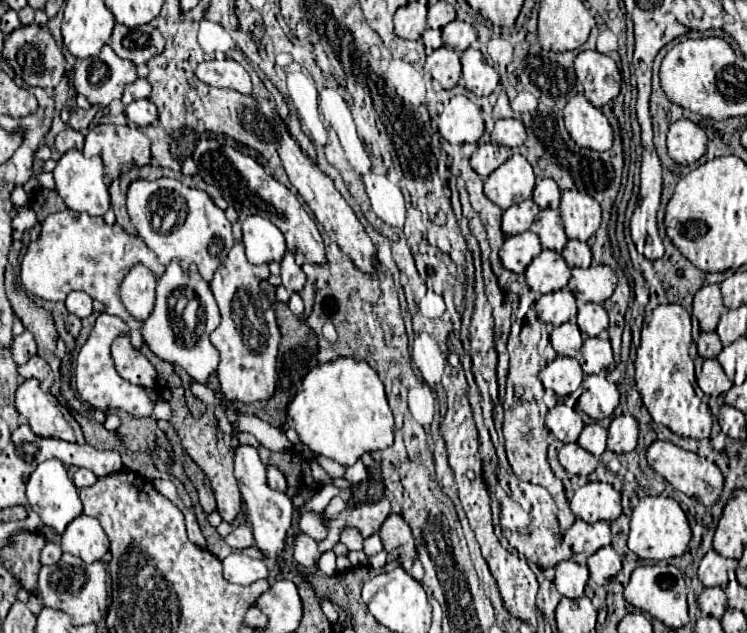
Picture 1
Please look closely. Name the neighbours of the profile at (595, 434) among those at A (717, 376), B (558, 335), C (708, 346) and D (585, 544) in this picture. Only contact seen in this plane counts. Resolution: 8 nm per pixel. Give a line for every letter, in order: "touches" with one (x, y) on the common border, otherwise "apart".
A: apart
B: apart
C: apart
D: apart

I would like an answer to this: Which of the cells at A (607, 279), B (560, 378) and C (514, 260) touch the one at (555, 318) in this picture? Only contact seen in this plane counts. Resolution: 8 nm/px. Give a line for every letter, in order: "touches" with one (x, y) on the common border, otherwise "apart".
A: touches (572, 293)
B: apart
C: apart

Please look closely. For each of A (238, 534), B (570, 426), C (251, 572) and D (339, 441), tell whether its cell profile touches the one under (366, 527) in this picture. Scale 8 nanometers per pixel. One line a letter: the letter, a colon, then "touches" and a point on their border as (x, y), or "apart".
A: apart
B: apart
C: apart
D: apart

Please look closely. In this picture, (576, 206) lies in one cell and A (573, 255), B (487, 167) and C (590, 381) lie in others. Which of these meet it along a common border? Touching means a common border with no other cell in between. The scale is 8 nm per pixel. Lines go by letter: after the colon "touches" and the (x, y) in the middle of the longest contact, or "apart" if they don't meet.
A: touches (579, 239)
B: apart
C: apart

